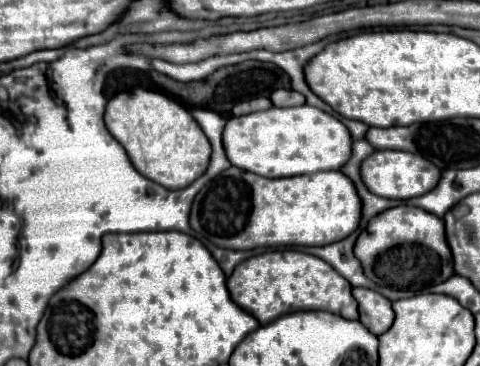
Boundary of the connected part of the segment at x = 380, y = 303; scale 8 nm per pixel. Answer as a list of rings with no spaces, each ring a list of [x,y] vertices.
[[[364,287],[352,289],[352,295],[358,301],[360,323],[374,335],[386,333],[394,321],[392,303],[386,301],[386,297],[382,297],[380,293]]]

